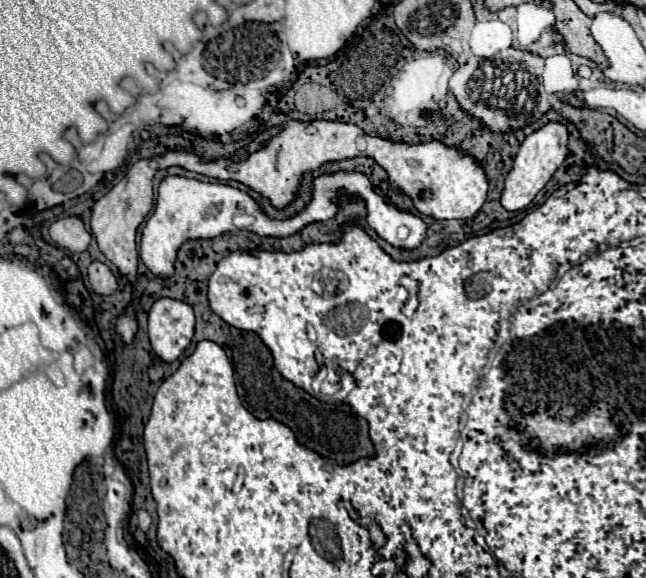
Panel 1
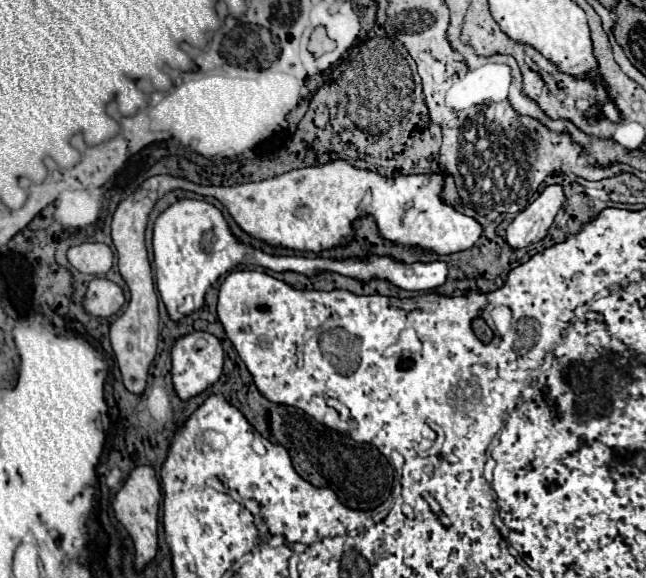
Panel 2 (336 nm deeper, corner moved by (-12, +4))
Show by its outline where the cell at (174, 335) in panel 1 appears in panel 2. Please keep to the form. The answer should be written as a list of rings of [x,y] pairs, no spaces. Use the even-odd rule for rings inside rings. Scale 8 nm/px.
[[[203,330],[189,332],[181,338],[177,338],[171,348],[171,356],[173,356],[173,368],[171,368],[173,386],[179,394],[179,398],[183,398],[183,400],[203,392],[211,384],[215,384],[223,372],[223,348],[213,334],[203,332]]]

